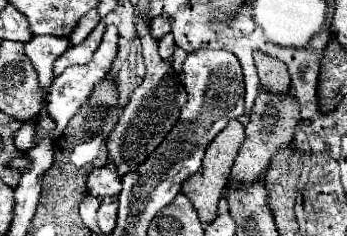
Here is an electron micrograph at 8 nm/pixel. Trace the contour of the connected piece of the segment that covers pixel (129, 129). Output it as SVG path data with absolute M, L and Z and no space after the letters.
M148 19L136 21L136 33L142 41L146 77L144 77L142 85L134 89L126 107L120 111L120 119L106 141L108 157L116 165L116 171L120 177L126 173L132 173L134 169L138 169L138 165L142 165L142 161L146 161L146 157L162 143L162 139L168 135L168 131L176 125L180 109L186 103L186 91L180 81L180 75L172 69L172 65L168 61L164 61L158 55L158 41L150 33Z

